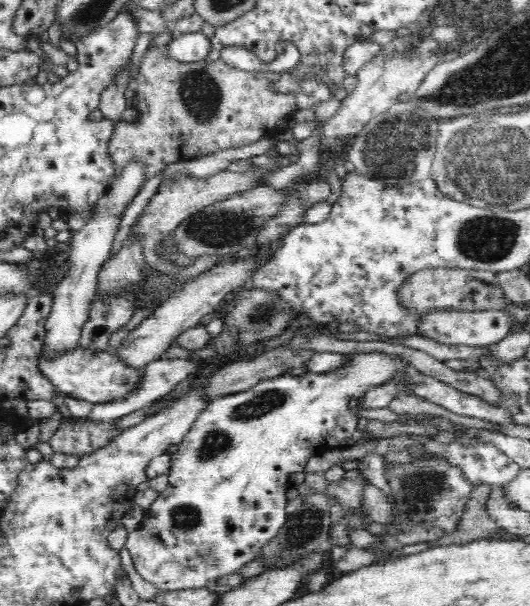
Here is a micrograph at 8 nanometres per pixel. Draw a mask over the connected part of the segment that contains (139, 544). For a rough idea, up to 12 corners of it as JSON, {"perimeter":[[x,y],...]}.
{"perimeter":[[343,355],[204,406],[125,548],[157,590],[216,585],[284,526],[311,456],[410,368]]}

